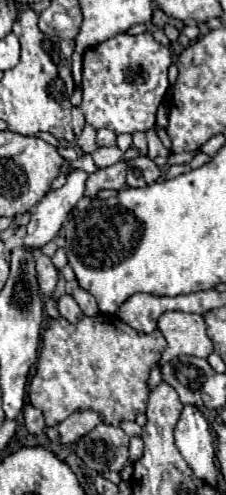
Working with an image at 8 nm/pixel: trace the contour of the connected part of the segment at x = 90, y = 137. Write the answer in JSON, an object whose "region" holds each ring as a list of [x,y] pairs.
{"region":[[[84,126],[84,130],[82,130],[82,134],[78,136],[78,146],[80,146],[80,150],[82,152],[86,152],[86,154],[92,154],[98,146],[96,146],[96,130],[92,128],[92,126]]]}

